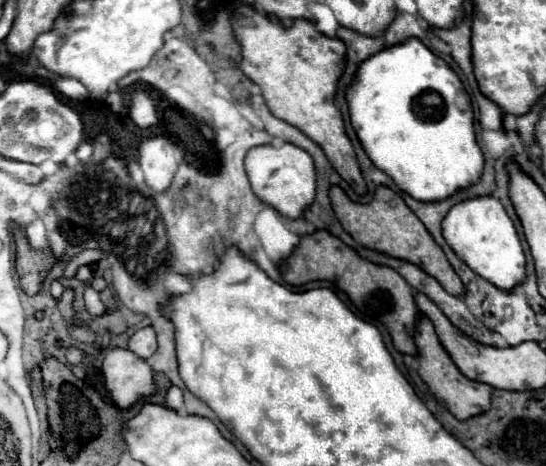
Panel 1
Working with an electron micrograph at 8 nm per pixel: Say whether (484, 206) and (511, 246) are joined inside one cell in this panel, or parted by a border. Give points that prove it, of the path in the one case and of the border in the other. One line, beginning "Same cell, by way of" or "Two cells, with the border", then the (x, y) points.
Same cell, by way of (482, 221), (512, 245)

